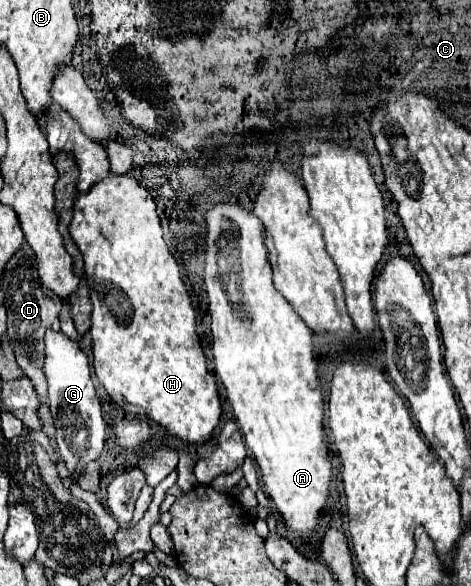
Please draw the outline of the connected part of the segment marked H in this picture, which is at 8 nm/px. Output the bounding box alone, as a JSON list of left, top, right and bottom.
[70,175,222,445]

